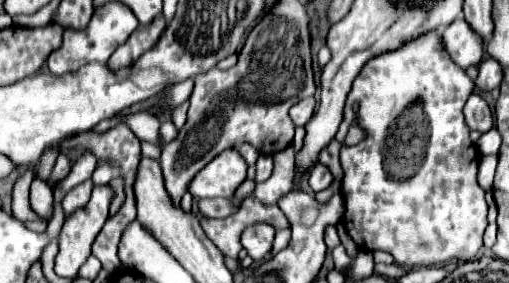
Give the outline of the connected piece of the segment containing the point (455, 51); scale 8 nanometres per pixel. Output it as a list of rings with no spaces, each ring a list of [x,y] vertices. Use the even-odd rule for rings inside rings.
[[[458,16],[442,32],[442,38],[448,54],[460,68],[476,66],[484,56],[484,40],[470,28],[470,24],[462,16]]]

